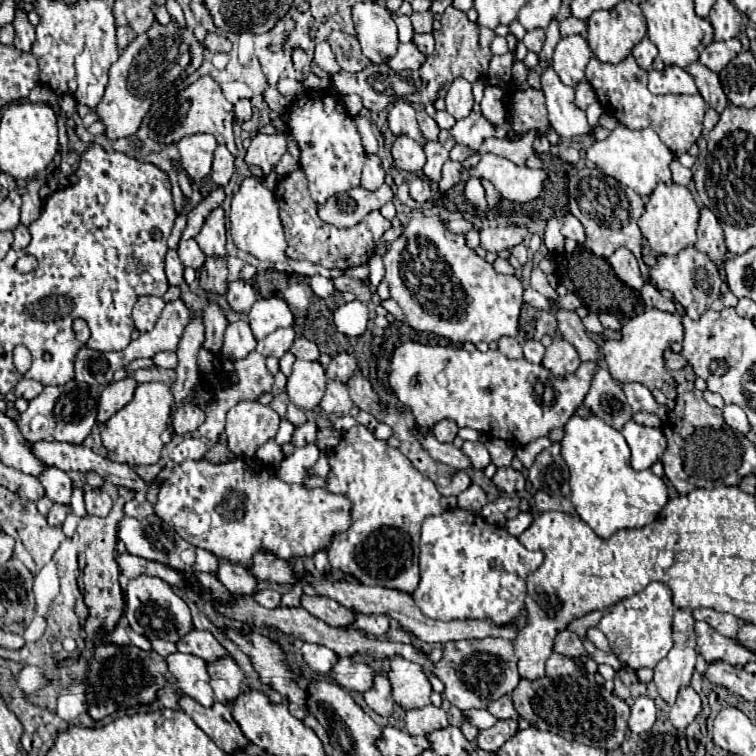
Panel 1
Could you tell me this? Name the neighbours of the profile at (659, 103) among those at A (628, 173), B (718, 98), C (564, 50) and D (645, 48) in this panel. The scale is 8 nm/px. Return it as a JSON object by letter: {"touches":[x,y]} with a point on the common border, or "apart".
{"A":{"touches":[656,133]},"B":{"touches":[703,99]},"C":{"touches":[586,66]},"D":{"touches":[637,63]}}

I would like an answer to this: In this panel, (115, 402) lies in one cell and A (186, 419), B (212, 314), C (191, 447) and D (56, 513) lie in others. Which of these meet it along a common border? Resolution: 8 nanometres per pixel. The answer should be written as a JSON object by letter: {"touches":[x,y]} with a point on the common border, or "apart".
{"A":"apart","B":"apart","C":"apart","D":"apart"}

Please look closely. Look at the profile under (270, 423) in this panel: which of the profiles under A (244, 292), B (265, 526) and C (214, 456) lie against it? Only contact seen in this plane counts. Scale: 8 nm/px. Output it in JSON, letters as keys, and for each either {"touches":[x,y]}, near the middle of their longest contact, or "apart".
{"A":"apart","B":{"touches":[243,457]},"C":{"touches":[230,449]}}

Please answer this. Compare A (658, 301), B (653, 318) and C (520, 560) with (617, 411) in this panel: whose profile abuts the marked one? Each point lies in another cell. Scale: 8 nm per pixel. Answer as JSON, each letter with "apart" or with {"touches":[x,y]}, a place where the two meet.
{"A":"apart","B":{"touches":[609,372]},"C":"apart"}

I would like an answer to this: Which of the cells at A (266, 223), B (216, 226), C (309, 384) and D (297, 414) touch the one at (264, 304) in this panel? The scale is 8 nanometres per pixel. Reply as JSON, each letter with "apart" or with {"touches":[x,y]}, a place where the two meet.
{"A":"apart","B":"apart","C":"apart","D":"apart"}

